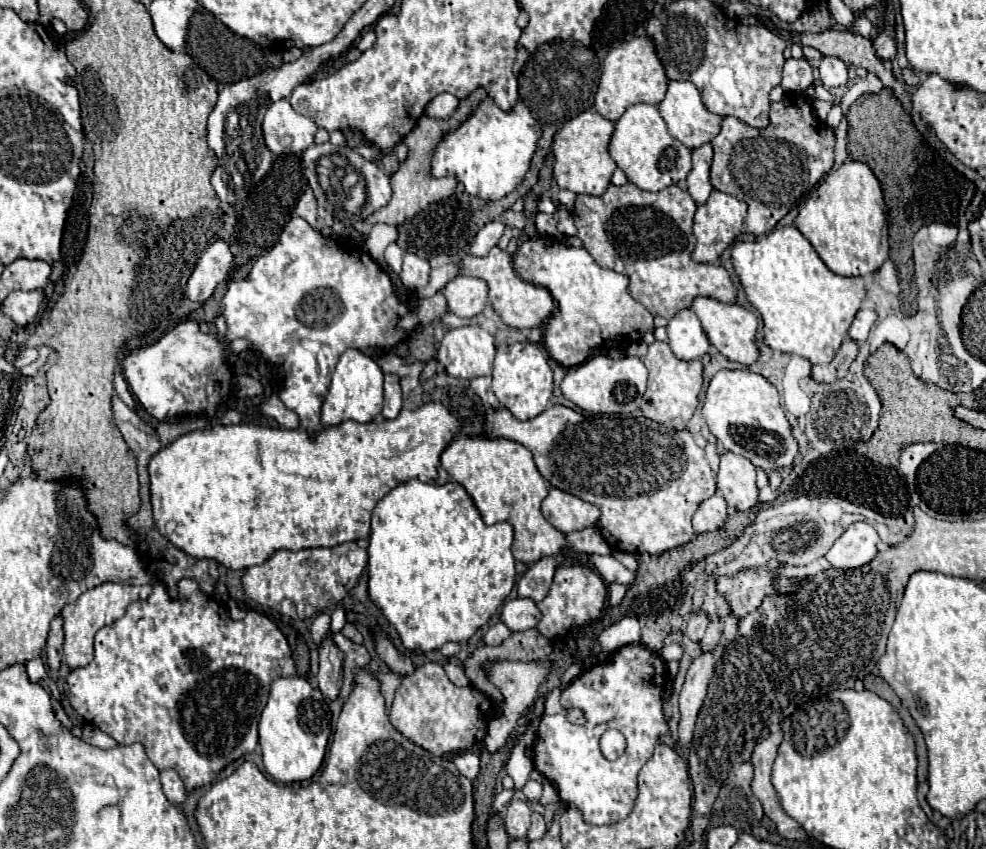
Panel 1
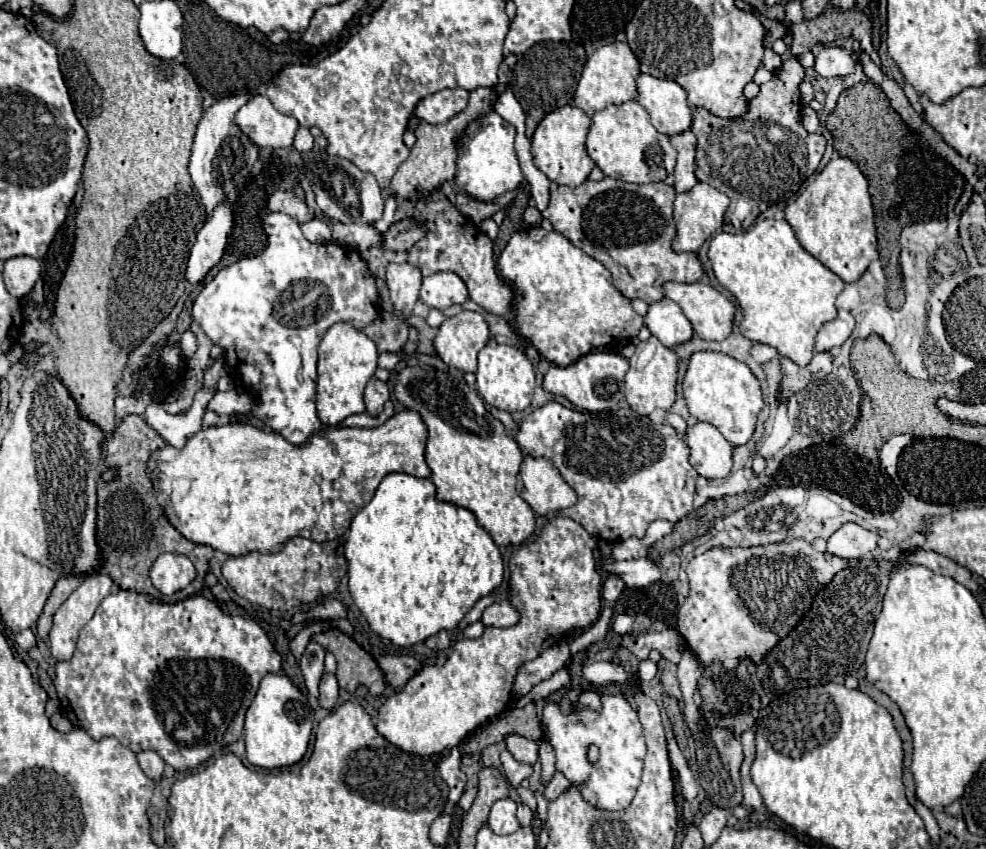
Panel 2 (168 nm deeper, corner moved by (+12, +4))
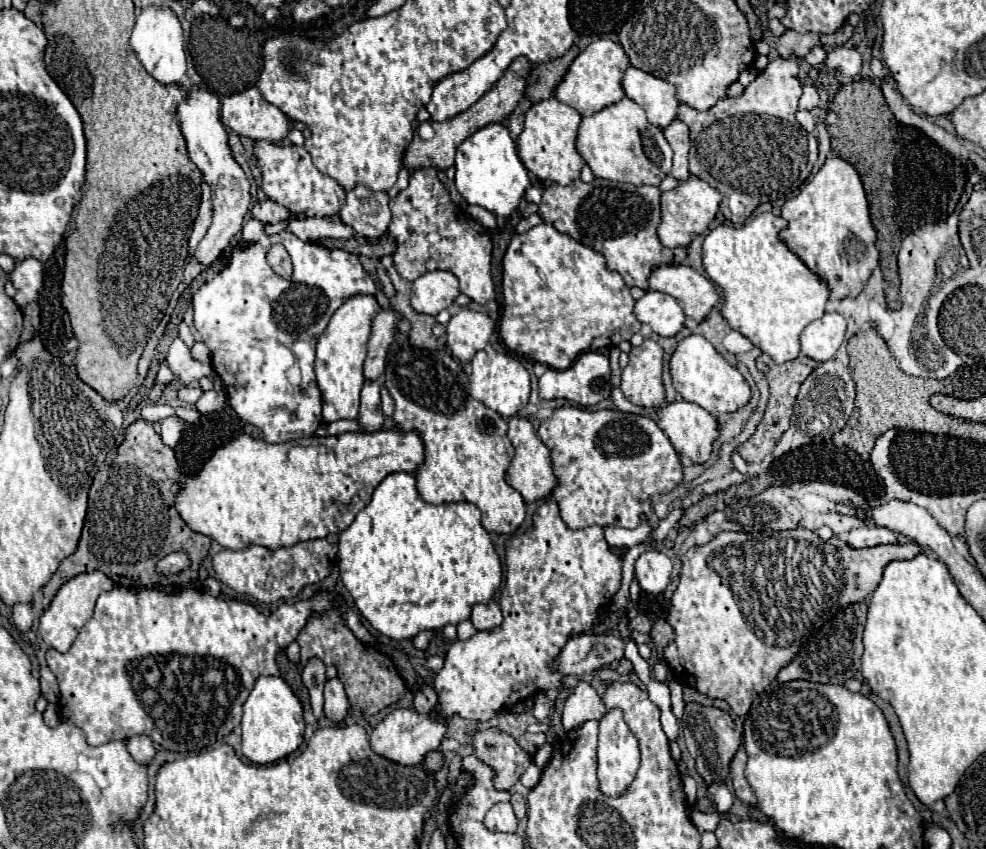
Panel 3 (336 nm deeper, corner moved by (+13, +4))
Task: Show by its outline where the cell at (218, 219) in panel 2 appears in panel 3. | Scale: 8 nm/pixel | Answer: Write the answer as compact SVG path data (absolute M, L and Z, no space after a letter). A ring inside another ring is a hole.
M191 87L189 95L177 109L177 119L181 123L181 131L187 141L189 157L203 173L203 179L209 183L211 195L213 195L211 227L207 229L205 237L201 239L201 243L197 245L197 251L193 255L197 263L209 267L221 255L221 251L231 243L231 239L239 233L239 229L243 227L243 219L245 219L245 215L249 211L249 203L251 203L249 179L243 173L243 169L237 165L237 161L233 159L231 149L227 145L227 133L219 121L217 95L213 95L209 91L199 91L197 87Z

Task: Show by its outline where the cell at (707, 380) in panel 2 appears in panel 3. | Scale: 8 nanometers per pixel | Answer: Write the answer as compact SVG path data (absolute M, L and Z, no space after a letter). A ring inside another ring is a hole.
M689 335L677 345L671 357L671 377L673 387L685 401L697 403L715 419L723 419L723 415L731 415L751 401L751 389L739 369L727 363L727 359L701 335Z

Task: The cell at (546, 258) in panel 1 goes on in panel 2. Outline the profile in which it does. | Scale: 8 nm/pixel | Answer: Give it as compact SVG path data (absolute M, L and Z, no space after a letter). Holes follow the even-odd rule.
M528 227L516 231L498 259L498 271L502 279L506 283L512 283L512 287L518 293L514 317L516 331L524 339L528 339L538 349L538 353L552 365L568 367L578 357L590 353L594 347L628 343L638 335L638 331L644 325L642 315L638 315L632 309L630 299L626 299L612 285L610 271L600 261L592 259L582 249L574 247L564 235L558 235L556 231L544 231L542 227Z

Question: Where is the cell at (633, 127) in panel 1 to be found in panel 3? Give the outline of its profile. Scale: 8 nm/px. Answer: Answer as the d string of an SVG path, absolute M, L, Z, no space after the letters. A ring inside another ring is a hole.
M623 97L619 103L613 103L581 121L577 133L577 151L591 167L595 177L601 179L633 185L659 185L661 179L671 171L673 151L663 137L663 131L653 127L647 121L645 111L629 97Z

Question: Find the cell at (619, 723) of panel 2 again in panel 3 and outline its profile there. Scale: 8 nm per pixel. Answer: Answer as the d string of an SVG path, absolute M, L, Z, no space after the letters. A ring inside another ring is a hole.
M609 709L607 715L599 721L599 791L609 797L625 795L629 783L633 783L637 767L641 761L641 751L637 737L629 731L621 709Z

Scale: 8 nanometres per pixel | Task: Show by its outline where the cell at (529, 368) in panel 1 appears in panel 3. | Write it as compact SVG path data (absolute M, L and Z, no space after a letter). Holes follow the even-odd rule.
M483 349L477 351L477 355L471 361L473 373L469 377L471 381L471 395L473 399L481 401L489 409L497 411L503 417L517 415L529 401L529 371L521 365L521 361L509 353L499 353L495 349Z

